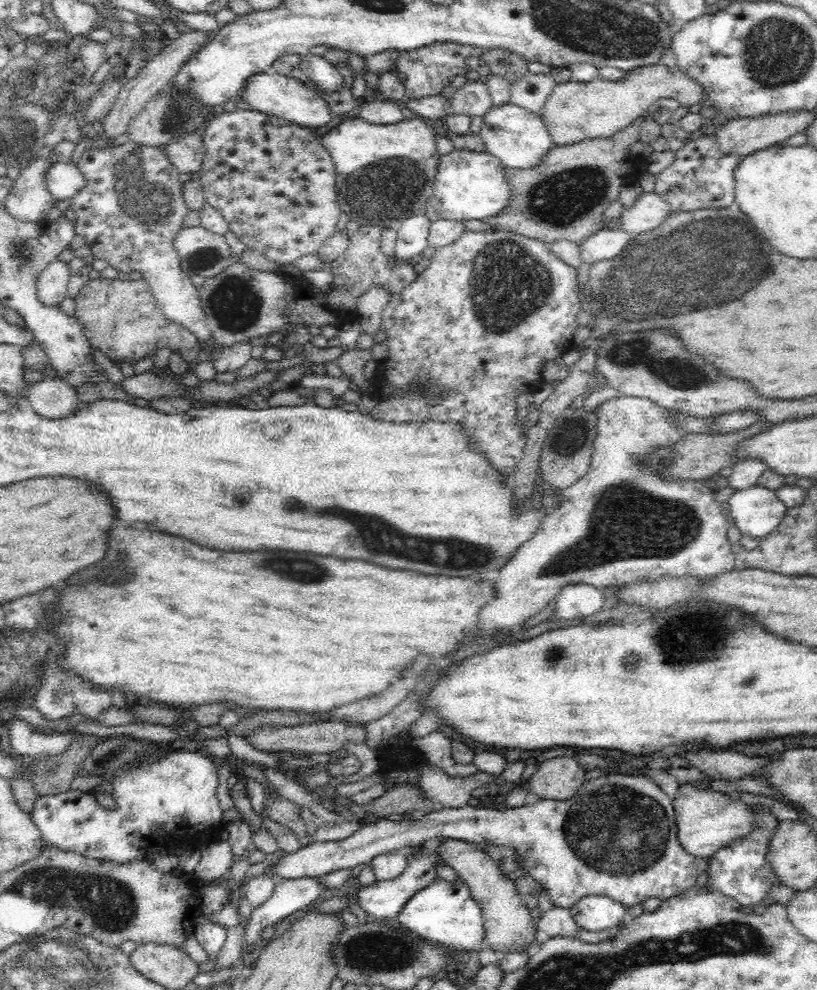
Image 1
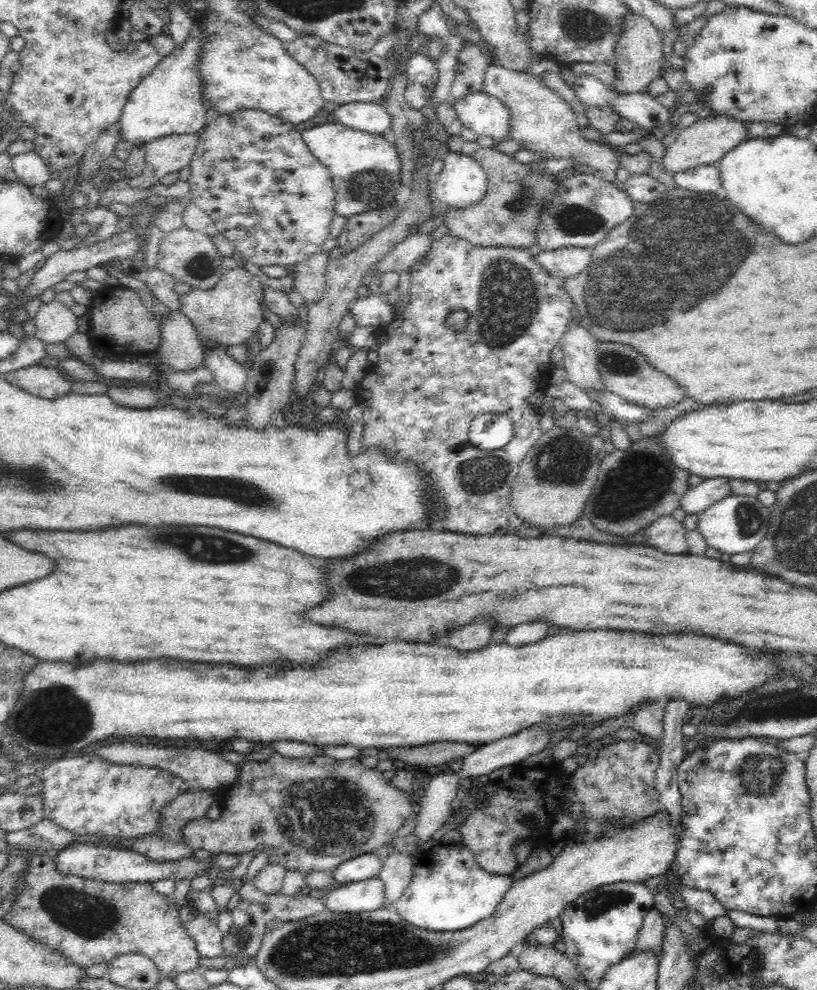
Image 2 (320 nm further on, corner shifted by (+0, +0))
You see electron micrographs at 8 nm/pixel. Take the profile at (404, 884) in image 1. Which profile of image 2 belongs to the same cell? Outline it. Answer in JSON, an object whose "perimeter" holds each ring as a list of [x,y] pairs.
{"perimeter":[[[372,878],[362,882],[350,882],[337,886],[322,897],[324,907],[331,912],[366,913],[383,907],[384,886],[380,878]]]}

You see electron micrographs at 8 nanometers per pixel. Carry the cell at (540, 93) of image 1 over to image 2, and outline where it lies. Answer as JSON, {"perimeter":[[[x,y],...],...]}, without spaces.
{"perimeter":[[[491,65],[485,71],[481,90],[496,97],[508,109],[506,139],[517,142],[520,149],[538,153],[539,158],[568,159],[576,164],[594,166],[605,181],[614,182],[616,169],[619,168],[616,152],[606,145],[586,139],[572,107],[538,77]]]}

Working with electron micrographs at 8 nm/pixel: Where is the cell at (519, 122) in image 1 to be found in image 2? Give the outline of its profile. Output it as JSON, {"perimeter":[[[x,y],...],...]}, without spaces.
{"perimeter":[[[480,90],[472,94],[464,94],[450,103],[463,126],[473,130],[479,137],[493,138],[495,142],[508,138],[508,109],[496,97]]]}

